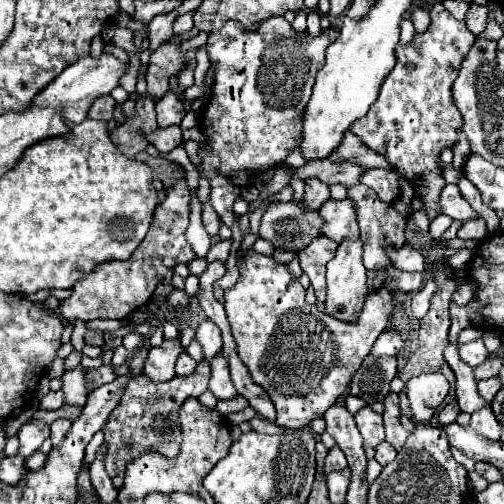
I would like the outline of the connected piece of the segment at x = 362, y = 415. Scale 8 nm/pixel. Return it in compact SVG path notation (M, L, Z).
M363 406L357 414L355 414L355 422L359 426L359 432L363 436L363 448L367 458L375 456L375 446L379 446L385 440L385 432L383 432L383 418L381 414L373 412L371 406Z

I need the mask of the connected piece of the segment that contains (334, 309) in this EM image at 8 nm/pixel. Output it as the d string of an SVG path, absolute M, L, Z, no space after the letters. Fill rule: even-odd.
M345 240L339 244L335 258L327 264L327 300L325 312L341 322L355 322L367 296L367 270L361 262L361 240Z

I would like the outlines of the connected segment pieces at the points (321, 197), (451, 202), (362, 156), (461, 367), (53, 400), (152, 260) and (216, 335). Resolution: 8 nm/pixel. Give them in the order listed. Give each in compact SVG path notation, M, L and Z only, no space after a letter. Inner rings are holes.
M309 180L309 184L305 184L303 208L319 210L327 200L329 200L329 188L325 188L325 184L317 184L317 180Z
M447 184L441 192L441 214L450 216L453 220L465 221L479 218L479 214L469 206L469 202L461 196L457 184Z
M345 132L345 140L341 142L341 148L329 156L333 162L355 162L363 168L389 168L389 162L383 156L377 156L377 152L369 152L369 148L363 148L363 144L353 136L353 132Z
M449 344L445 348L445 360L457 376L455 392L457 392L459 408L463 412L471 414L471 412L487 406L487 402L477 392L477 381L474 378L473 369L459 358L459 344Z
M63 390L49 392L47 396L41 398L41 408L43 408L43 410L57 410L57 408L61 408L61 404L65 404L65 394L63 394Z
M179 180L167 188L167 198L157 204L153 212L151 228L145 240L137 246L133 256L123 262L103 262L93 268L85 278L73 286L73 296L63 300L61 316L65 320L95 320L95 318L115 318L123 320L131 312L143 308L161 278L175 264L189 264L196 258L191 244L185 240L185 230L189 226L189 200L191 192L185 180Z
M203 320L197 328L197 340L201 342L203 346L203 352L205 352L205 358L211 360L217 352L221 352L223 348L223 340L221 340L221 330L215 322L211 320Z

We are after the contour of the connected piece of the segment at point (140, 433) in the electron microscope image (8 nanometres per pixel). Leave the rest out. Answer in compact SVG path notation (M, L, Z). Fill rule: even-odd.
M201 362L197 366L197 372L189 376L175 376L169 382L153 382L145 374L135 376L127 388L125 394L119 402L119 406L111 412L109 420L103 426L105 442L109 444L107 456L105 456L105 468L109 478L113 480L113 486L119 490L123 488L123 476L125 476L125 466L133 460L139 458L145 452L159 452L165 458L175 458L181 450L183 442L183 430L179 424L179 408L189 396L201 396L207 390L209 384L209 374L211 366L209 362Z

